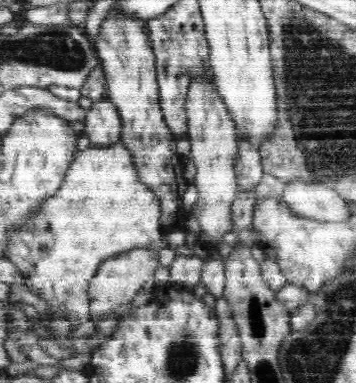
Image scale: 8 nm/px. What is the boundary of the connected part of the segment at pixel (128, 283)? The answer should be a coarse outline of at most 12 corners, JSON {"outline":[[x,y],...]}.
{"outline":[[158,250],[125,251],[89,281],[94,321],[129,304],[160,265]]}

